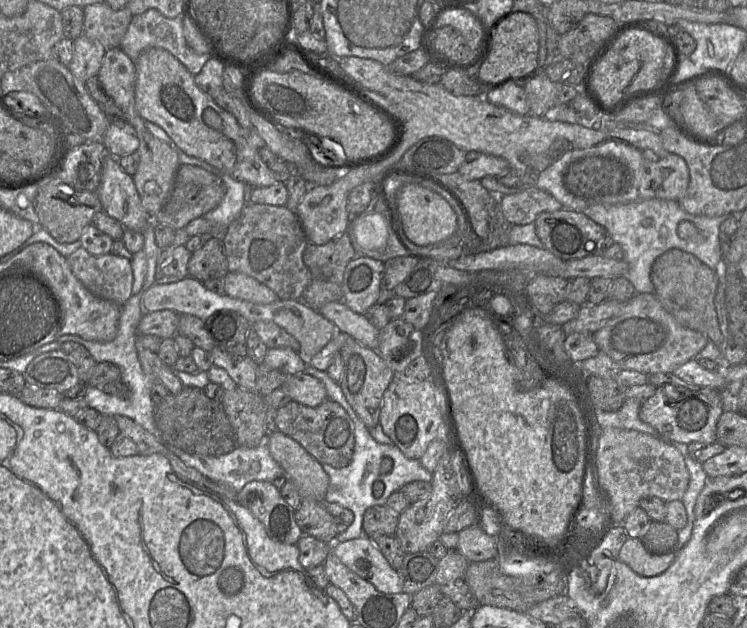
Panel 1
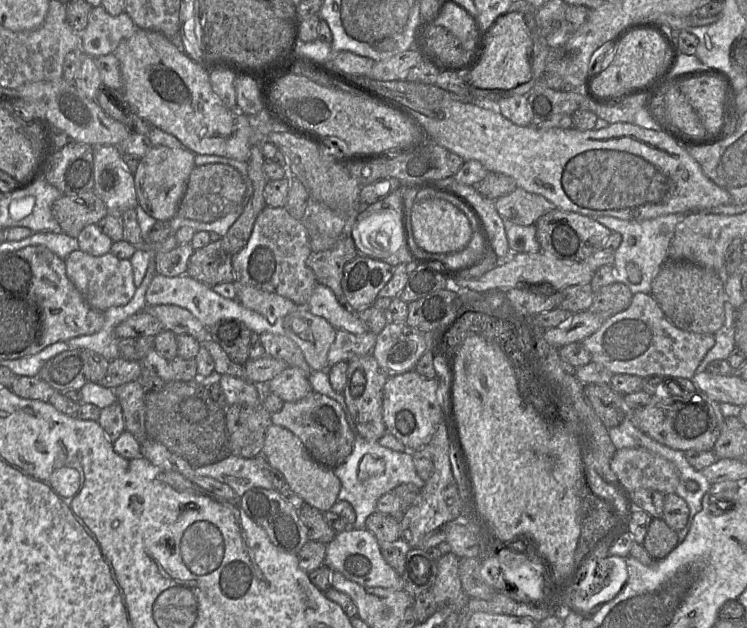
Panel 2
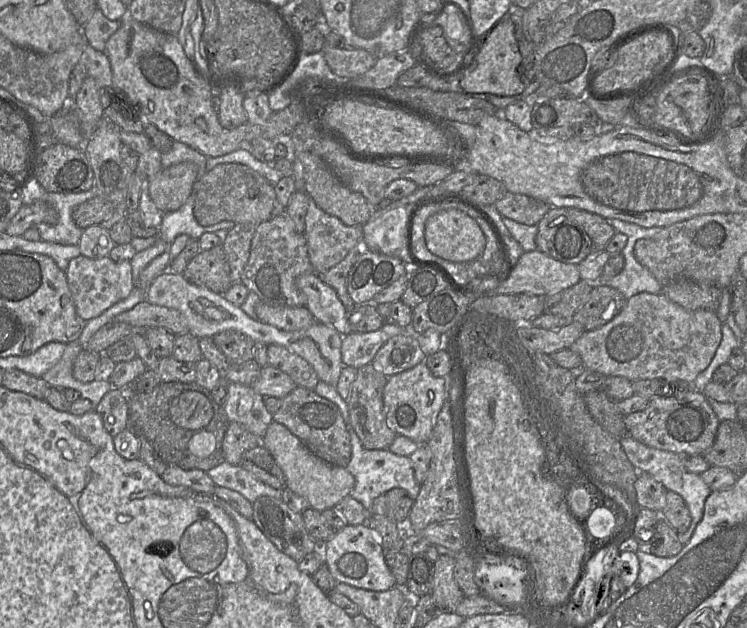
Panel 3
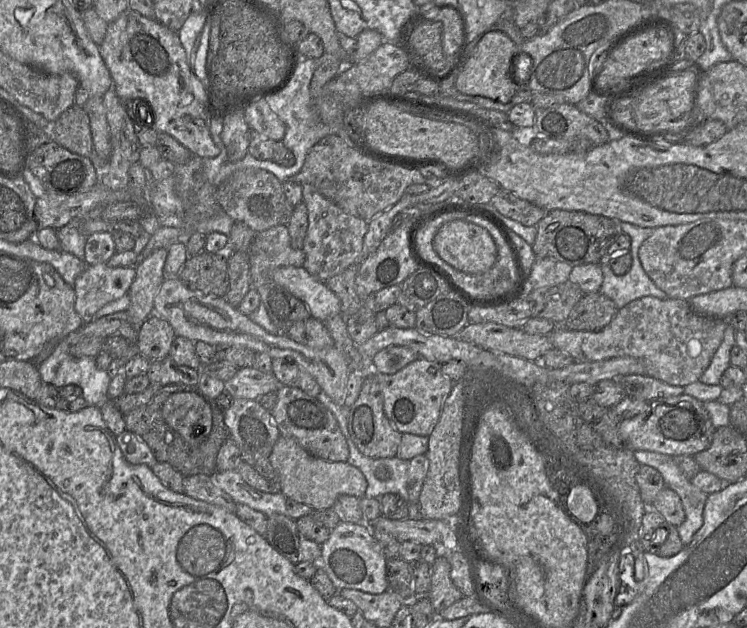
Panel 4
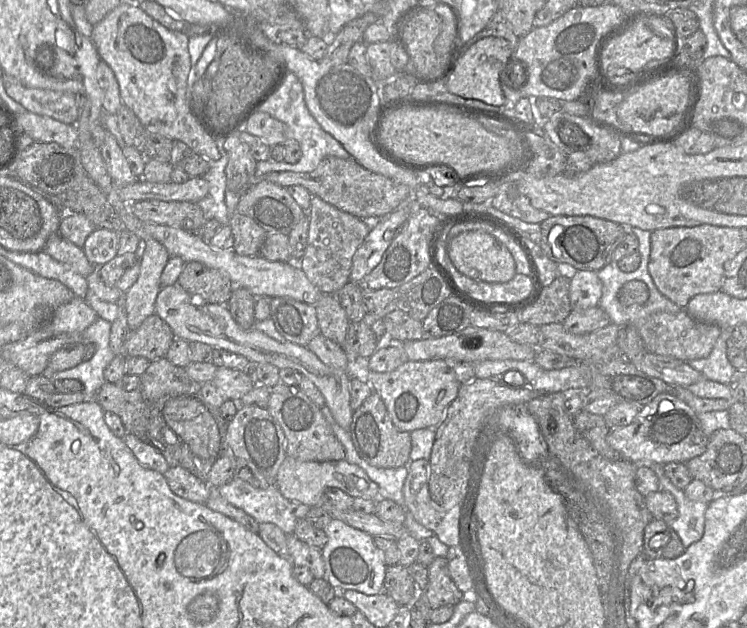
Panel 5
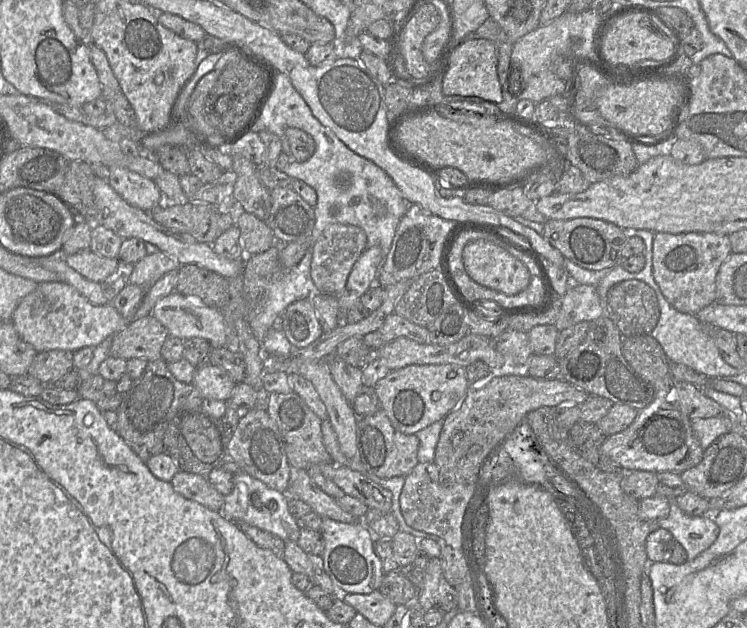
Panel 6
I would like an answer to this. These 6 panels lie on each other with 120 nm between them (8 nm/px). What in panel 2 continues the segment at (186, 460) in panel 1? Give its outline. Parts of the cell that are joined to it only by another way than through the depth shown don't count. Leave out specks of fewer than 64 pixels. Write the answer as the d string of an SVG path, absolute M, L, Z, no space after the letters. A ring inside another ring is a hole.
M230 455L226 459L195 469L196 476L212 477L230 486L237 498L251 488L274 489L269 474L254 458L242 458Z

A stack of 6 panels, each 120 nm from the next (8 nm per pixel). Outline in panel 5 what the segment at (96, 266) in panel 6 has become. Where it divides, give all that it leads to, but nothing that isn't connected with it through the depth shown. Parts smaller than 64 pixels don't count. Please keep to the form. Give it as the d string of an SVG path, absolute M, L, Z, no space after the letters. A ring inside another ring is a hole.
M59 233L52 234L47 239L43 250L84 277L87 277L96 268L89 262L82 247L64 239Z

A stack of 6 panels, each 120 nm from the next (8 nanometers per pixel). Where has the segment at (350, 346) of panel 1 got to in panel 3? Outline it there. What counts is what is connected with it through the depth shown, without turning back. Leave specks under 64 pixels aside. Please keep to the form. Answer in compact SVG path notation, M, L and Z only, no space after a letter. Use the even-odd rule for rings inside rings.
M370 363L357 369L356 378L350 386L347 399L350 422L367 450L387 450L396 437L396 433L387 424L384 412L383 389L387 379Z

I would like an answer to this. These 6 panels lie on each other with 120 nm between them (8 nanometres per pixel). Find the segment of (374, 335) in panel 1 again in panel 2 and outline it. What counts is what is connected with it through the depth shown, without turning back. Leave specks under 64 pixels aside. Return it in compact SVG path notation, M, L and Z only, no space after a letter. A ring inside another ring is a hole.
M325 285L315 286L307 308L312 314L325 318L337 330L346 330L353 334L367 332L357 314L343 307L333 291Z

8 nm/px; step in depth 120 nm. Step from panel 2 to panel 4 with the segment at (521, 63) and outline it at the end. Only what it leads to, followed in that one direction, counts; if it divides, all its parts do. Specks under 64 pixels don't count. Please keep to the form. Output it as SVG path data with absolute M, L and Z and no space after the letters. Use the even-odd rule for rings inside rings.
M500 31L484 32L480 41L470 50L464 63L454 74L457 74L455 79L456 89L459 92L469 96L481 96L501 103L510 102L517 91L515 74L516 61L519 59L519 57L514 59L513 55L515 56L515 53L520 54L521 52L519 51L519 48L514 44L514 42L505 33Z

